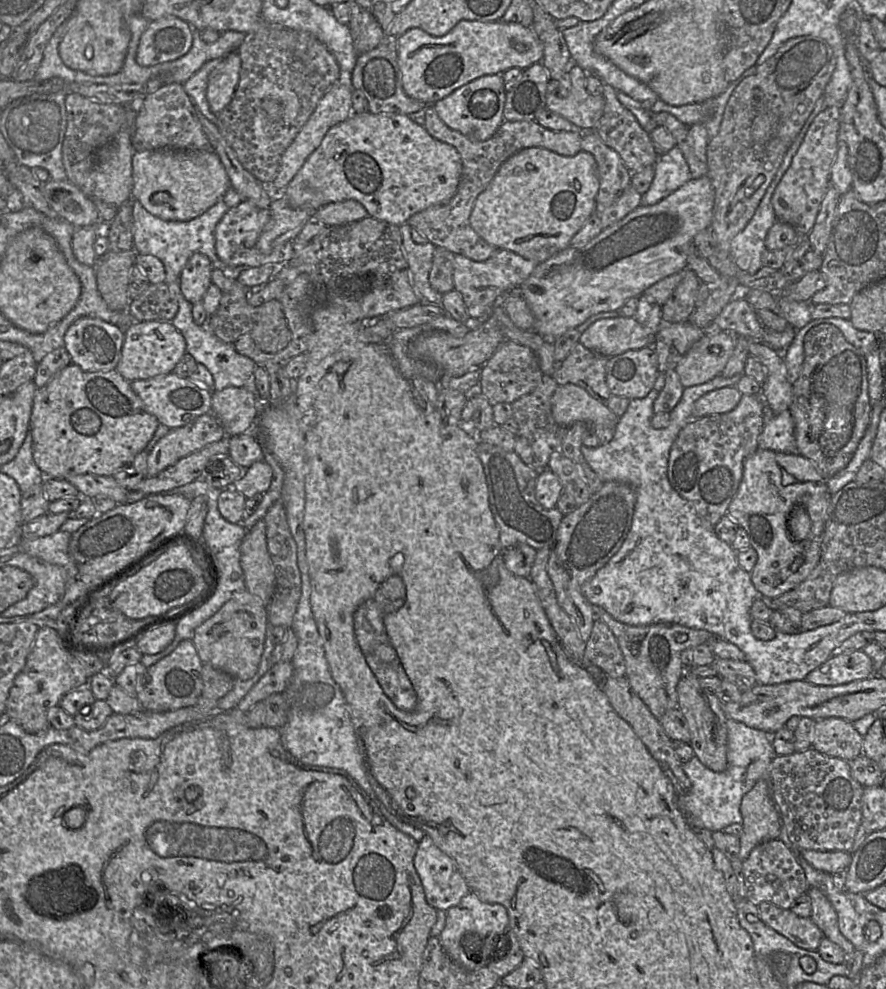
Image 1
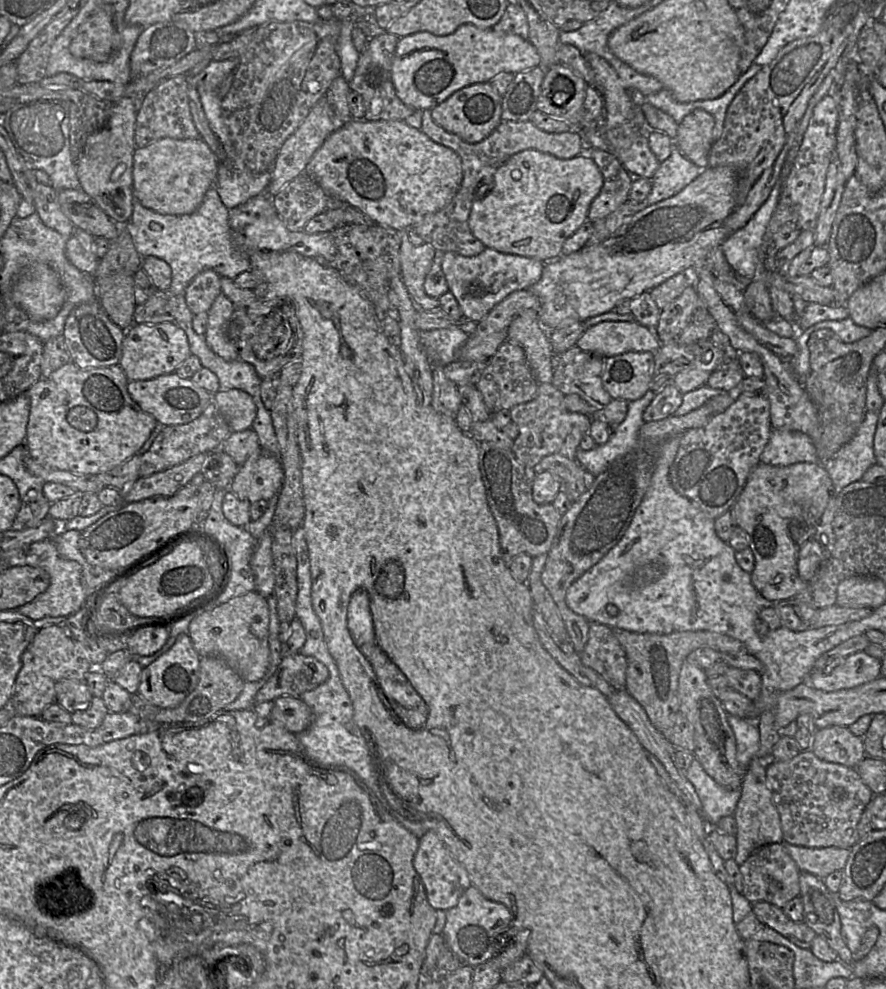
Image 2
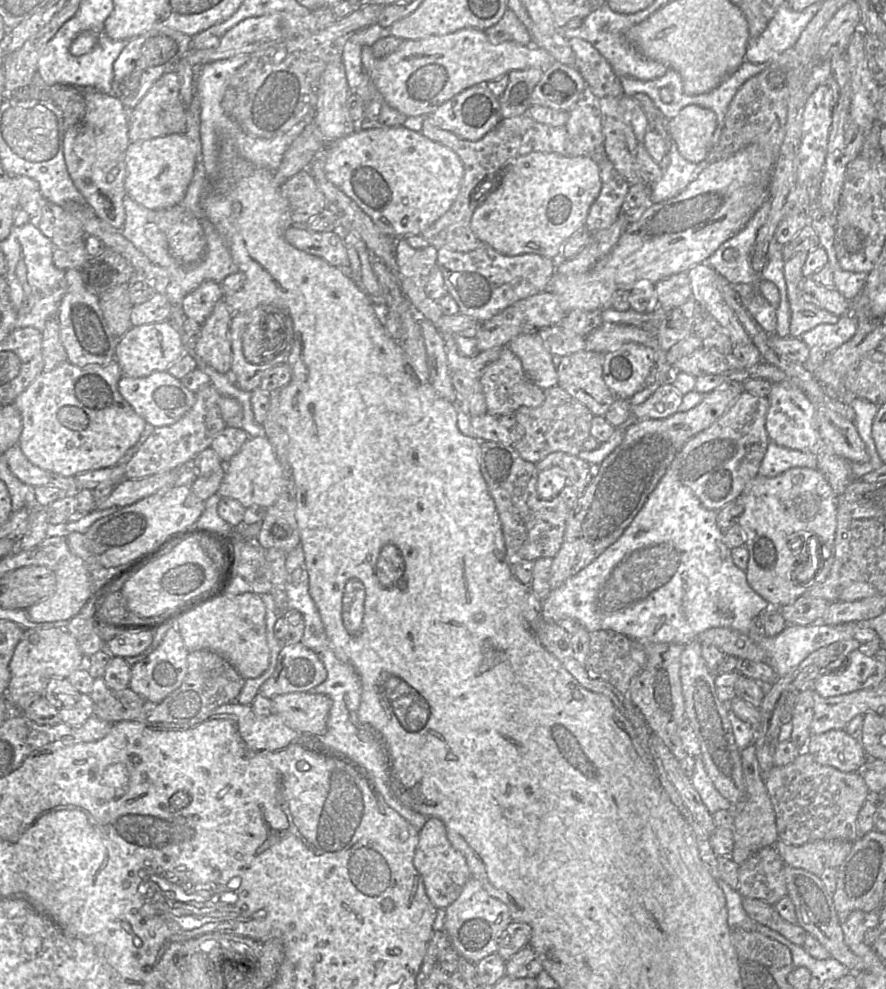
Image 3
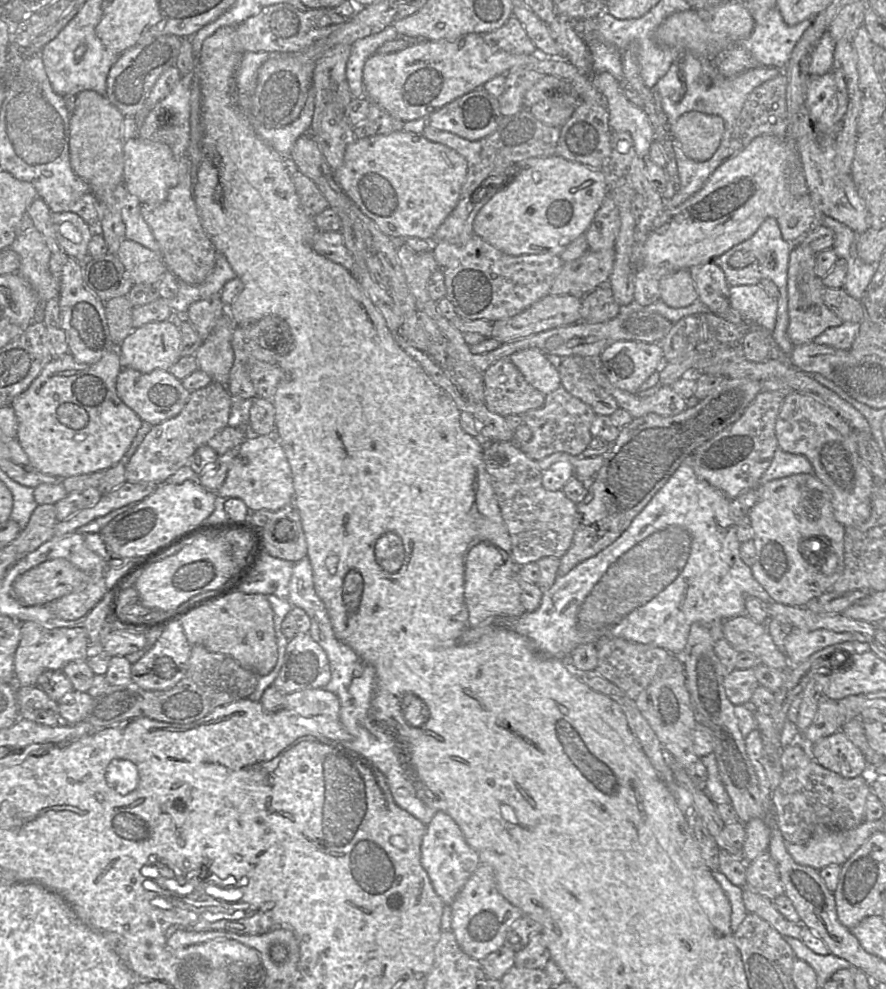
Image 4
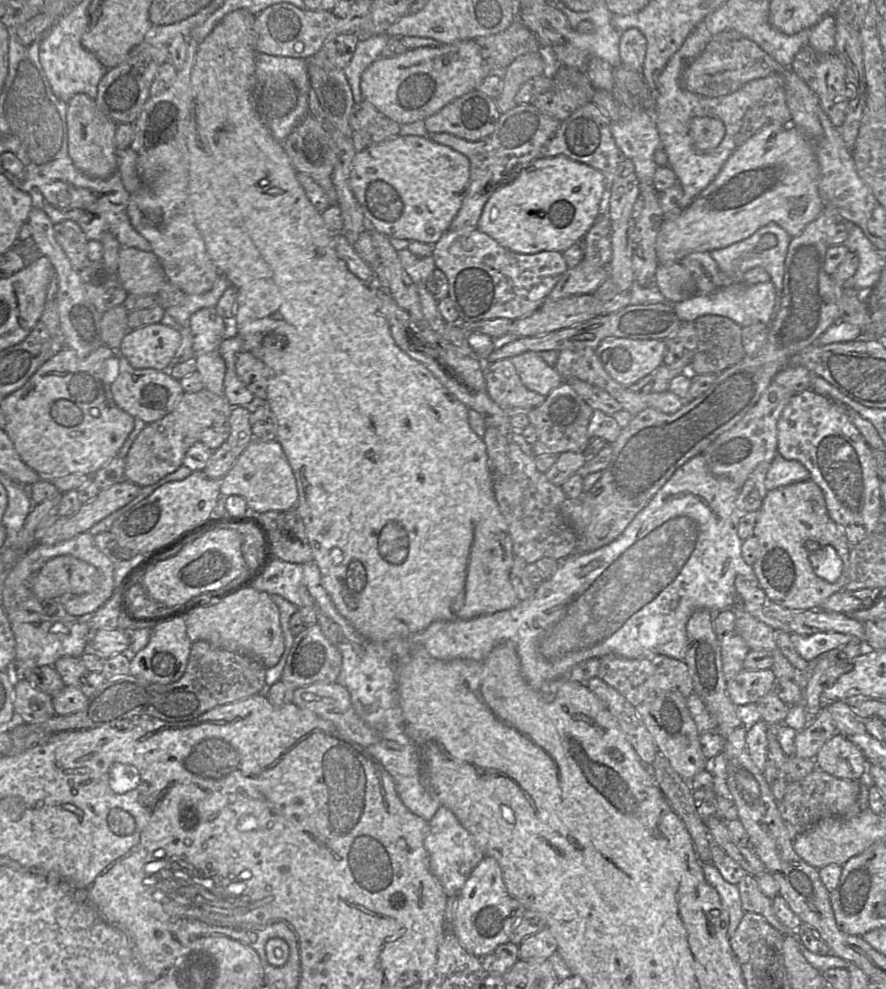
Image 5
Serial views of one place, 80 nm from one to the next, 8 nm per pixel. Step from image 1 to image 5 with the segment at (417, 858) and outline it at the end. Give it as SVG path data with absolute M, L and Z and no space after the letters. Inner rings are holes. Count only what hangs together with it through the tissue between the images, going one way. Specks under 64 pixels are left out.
M445 806L438 808L428 824L429 832L424 839L424 847L429 855L430 871L442 885L447 897L458 895L471 871L482 860L484 854L453 812Z

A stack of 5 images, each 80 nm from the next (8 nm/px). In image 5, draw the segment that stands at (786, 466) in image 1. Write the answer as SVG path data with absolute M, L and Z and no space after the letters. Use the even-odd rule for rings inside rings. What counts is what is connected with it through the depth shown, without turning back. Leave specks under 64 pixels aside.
M811 479L796 482L790 485L782 486L770 491L767 491L762 505L760 507L759 515L754 528L754 537L758 541L758 557L755 563L752 565L754 573L758 579L760 587L764 590L769 601L779 604L782 607L795 610L811 610L819 609L821 604L832 594L844 589L844 586L849 581L849 554L850 554L850 545L845 535L845 531L842 526L835 523L829 516L825 496L822 489ZM807 542L816 543L819 547L809 552L808 546L805 546Z

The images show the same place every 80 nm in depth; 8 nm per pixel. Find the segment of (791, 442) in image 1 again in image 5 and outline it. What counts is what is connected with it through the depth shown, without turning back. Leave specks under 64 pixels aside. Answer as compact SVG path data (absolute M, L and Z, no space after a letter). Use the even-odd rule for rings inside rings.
M776 454L766 474L765 488L770 491L809 479L810 473L803 464L796 460L786 460L781 455Z

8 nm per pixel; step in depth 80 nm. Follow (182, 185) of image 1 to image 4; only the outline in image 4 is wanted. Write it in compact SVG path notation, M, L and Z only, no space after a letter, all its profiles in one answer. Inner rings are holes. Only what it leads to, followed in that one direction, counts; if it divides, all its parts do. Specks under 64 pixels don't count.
M134 137L125 142L123 183L141 203L157 205L165 201L171 188L179 181L179 166L171 148L161 142Z

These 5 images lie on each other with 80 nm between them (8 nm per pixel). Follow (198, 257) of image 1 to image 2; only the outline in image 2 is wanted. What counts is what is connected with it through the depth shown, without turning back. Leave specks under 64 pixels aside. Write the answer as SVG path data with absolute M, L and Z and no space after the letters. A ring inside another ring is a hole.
M206 269L193 278L184 298L193 314L207 313L221 292L220 276L214 270Z

